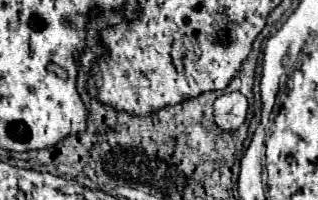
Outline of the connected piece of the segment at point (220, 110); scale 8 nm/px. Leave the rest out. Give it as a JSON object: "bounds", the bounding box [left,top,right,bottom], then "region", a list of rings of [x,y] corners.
{"bounds":[215,91,247,131],"region":[[[239,91],[225,93],[215,99],[215,119],[223,131],[235,131],[247,117],[247,97]]]}

